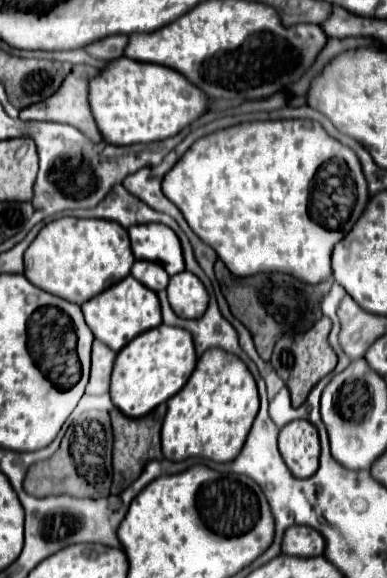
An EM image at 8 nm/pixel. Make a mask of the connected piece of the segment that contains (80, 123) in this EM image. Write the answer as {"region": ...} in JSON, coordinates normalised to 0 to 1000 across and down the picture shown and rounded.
{"region":[[[191,112],[186,123],[176,126],[171,140],[155,147],[150,161],[140,161],[140,168],[124,168],[109,182],[109,175],[98,182],[78,182],[67,189],[52,192],[52,206],[57,209],[145,209],[145,213],[176,213],[191,216],[196,223],[207,223],[212,230],[222,230],[222,237],[233,237],[233,244],[243,247],[264,247],[264,234],[253,227],[253,216],[243,209],[243,199],[233,192],[233,178],[227,178],[227,144],[233,137],[243,137],[258,123],[248,116],[233,112]]]}

